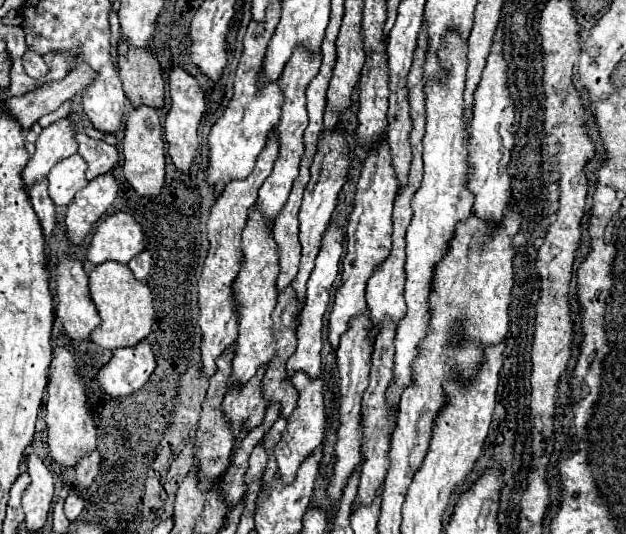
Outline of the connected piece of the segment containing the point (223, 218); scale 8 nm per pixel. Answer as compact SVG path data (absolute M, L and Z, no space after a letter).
M272 130L268 144L264 146L264 150L260 152L256 166L252 170L252 174L244 180L232 180L230 184L226 184L224 192L220 194L218 202L214 204L210 218L208 218L208 240L210 240L210 250L208 250L208 258L204 262L204 270L202 270L202 278L198 282L198 302L200 302L200 318L198 318L198 326L204 332L202 338L202 366L206 376L214 374L214 360L218 356L224 354L224 350L228 346L234 344L234 340L238 338L238 312L234 312L234 298L232 298L232 284L242 268L242 228L246 226L248 220L248 210L254 206L256 198L258 198L258 190L264 184L264 180L270 176L272 166L276 162L278 156L278 134Z

